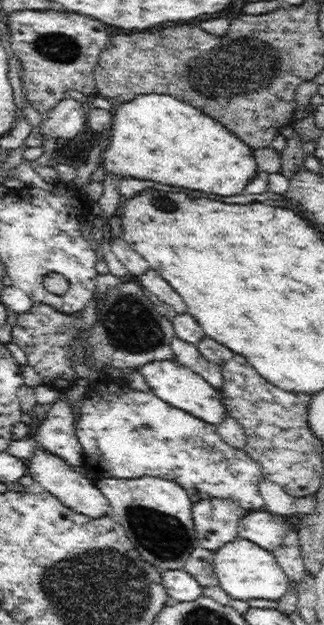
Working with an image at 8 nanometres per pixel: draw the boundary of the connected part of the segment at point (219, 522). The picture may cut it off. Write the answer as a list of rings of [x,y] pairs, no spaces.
[[[201,499],[192,505],[192,519],[199,545],[216,551],[238,537],[238,524],[246,510],[231,499]]]

